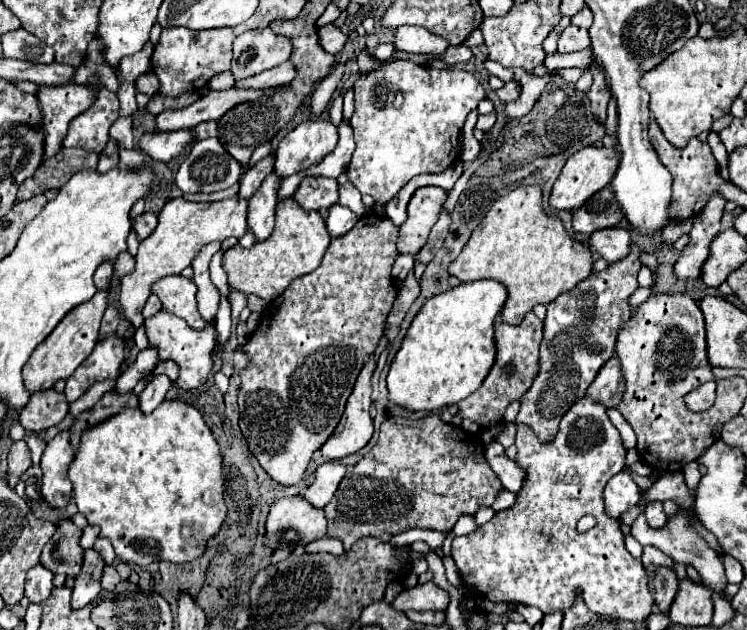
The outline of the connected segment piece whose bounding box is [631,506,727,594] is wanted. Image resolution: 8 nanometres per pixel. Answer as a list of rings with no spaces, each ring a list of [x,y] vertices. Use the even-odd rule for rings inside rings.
[[[677,506],[677,514],[671,516],[667,524],[659,530],[653,530],[647,526],[647,521],[644,512],[639,514],[639,518],[631,524],[631,534],[637,538],[639,544],[643,546],[657,546],[659,550],[663,550],[665,554],[669,554],[677,564],[683,564],[683,566],[693,566],[699,576],[701,576],[701,584],[707,586],[709,590],[713,592],[721,592],[725,590],[727,586],[727,578],[725,578],[725,568],[723,568],[723,556],[719,552],[715,552],[707,542],[705,538],[695,530],[693,522],[691,522],[691,512],[683,506]]]

